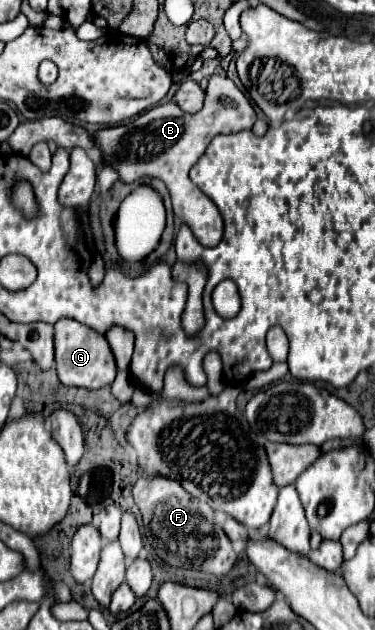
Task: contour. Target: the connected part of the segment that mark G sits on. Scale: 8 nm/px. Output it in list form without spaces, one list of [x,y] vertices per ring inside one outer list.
[[[60,319],[54,325],[54,347],[56,347],[56,371],[64,385],[72,387],[88,387],[88,389],[100,389],[104,385],[110,385],[118,373],[116,359],[112,355],[112,349],[106,341],[106,337],[84,323],[78,323],[76,319]]]

